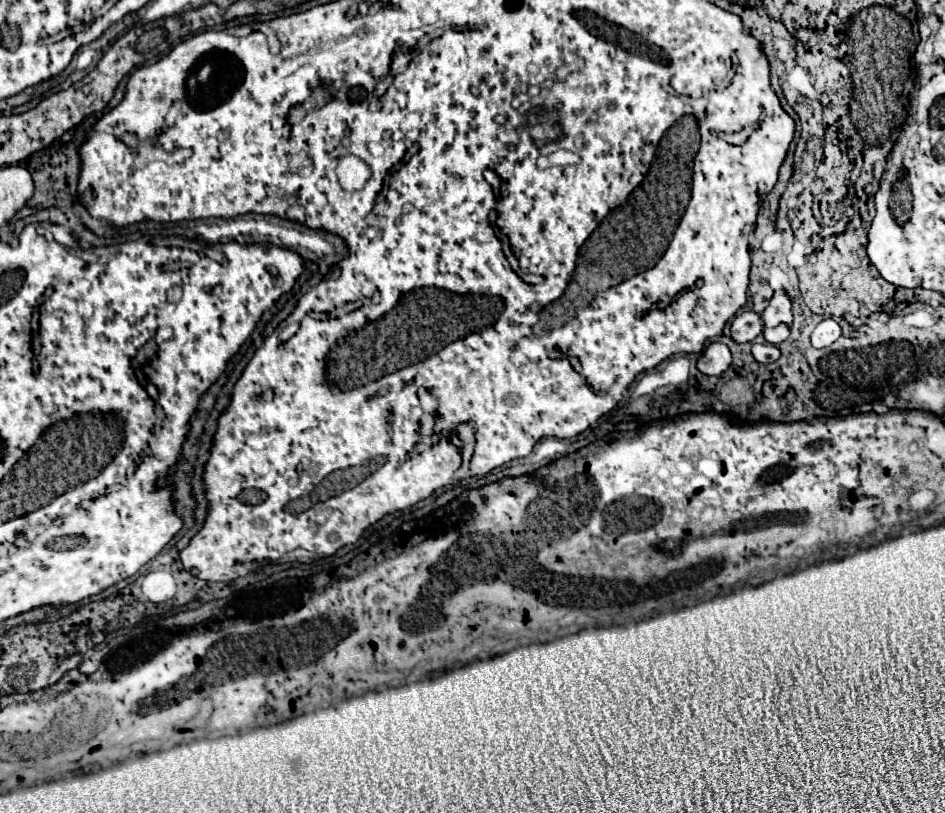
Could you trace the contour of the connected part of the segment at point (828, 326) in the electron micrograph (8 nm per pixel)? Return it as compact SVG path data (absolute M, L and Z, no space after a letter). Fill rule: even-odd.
M822 320L818 326L816 326L816 330L812 332L812 338L814 338L814 346L816 348L824 348L824 346L830 346L832 342L836 342L838 338L840 338L840 324L836 322L836 320ZM818 336L820 336L820 344L816 344L816 340L818 340Z

